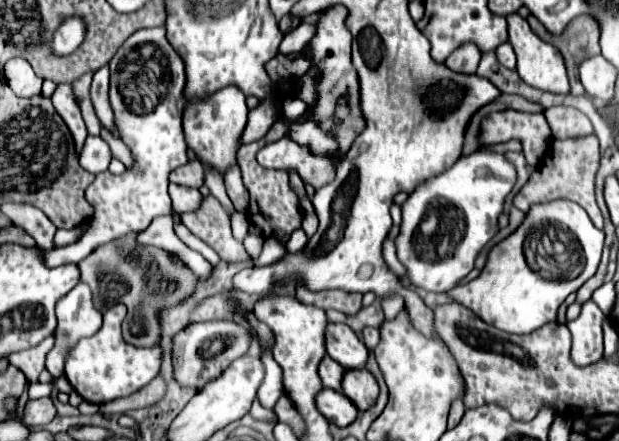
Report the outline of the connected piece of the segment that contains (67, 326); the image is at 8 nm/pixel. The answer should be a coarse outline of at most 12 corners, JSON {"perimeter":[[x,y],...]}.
{"perimeter":[[87,283],[57,305],[55,345],[45,367],[61,377],[67,353],[103,325]]}

